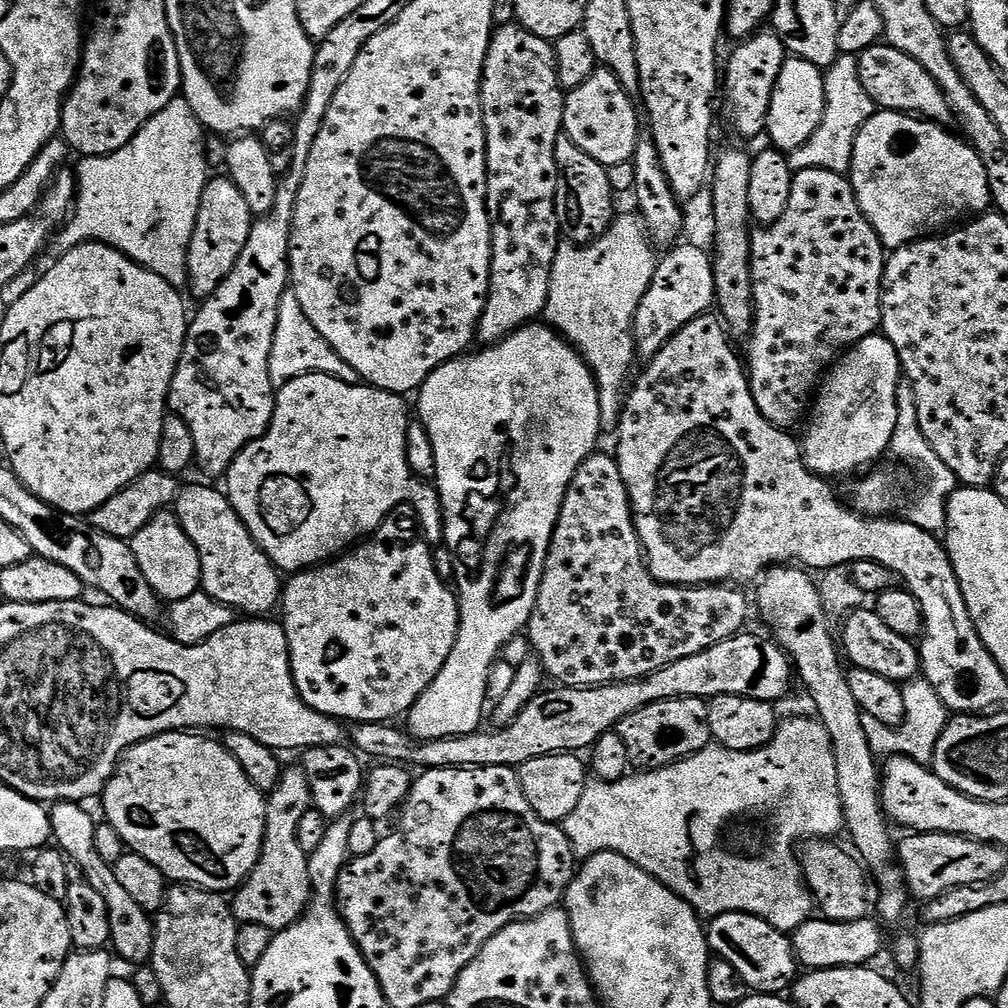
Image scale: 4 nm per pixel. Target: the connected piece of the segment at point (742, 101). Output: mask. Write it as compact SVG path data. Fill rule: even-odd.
M761 30L747 37L732 52L728 73L722 76L722 96L728 99L728 116L740 136L756 136L765 131L771 96L786 59L784 43L772 30Z

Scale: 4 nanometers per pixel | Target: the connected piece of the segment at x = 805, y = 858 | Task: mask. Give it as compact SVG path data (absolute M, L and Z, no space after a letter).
M812 838L799 849L800 869L812 892L813 901L822 911L823 919L834 922L858 922L869 919L876 912L878 889L870 882L863 863L851 851L842 849L828 838Z

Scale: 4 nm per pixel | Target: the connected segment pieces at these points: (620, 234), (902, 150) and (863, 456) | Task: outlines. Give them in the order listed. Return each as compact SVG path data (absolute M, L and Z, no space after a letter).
M620 214L600 240L582 245L561 243L554 258L543 319L588 363L600 387L600 423L605 429L615 429L619 425L622 393L633 375L632 363L638 360L632 323L638 302L642 302L642 294L646 294L654 278L658 256L652 251L654 245L641 217Z
M877 110L870 122L862 126L854 142L850 179L854 194L858 198L858 206L870 226L874 226L885 249L895 250L913 244L916 240L931 238L951 229L965 218L975 218L989 211L992 195L982 158L963 135L955 136L948 131L952 130L915 114L883 110Z
M882 334L862 338L847 349L824 373L810 405L807 417L808 429L802 435L804 464L821 478L828 476L848 476L867 469L880 455L887 453L892 446L894 426L898 422L896 391L902 382L900 359L894 346Z

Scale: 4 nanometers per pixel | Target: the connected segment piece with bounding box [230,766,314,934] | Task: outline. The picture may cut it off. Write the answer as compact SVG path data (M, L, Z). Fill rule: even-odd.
M285 767L280 785L270 793L267 801L266 834L260 857L248 879L235 889L230 903L240 924L266 926L275 934L298 922L312 898L312 884L308 880L308 853L298 846L298 822L302 822L302 814L314 808L310 782L303 767Z

